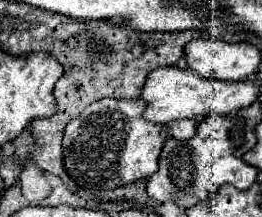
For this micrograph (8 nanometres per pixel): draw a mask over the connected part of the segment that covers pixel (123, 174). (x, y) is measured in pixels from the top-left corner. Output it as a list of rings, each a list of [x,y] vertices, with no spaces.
[[[101,99],[87,105],[81,115],[65,125],[63,135],[63,161],[69,177],[79,185],[95,185],[101,189],[115,189],[121,185],[135,183],[139,179],[147,179],[157,171],[159,153],[167,141],[167,125],[157,125],[143,121],[145,103],[141,99]]]

